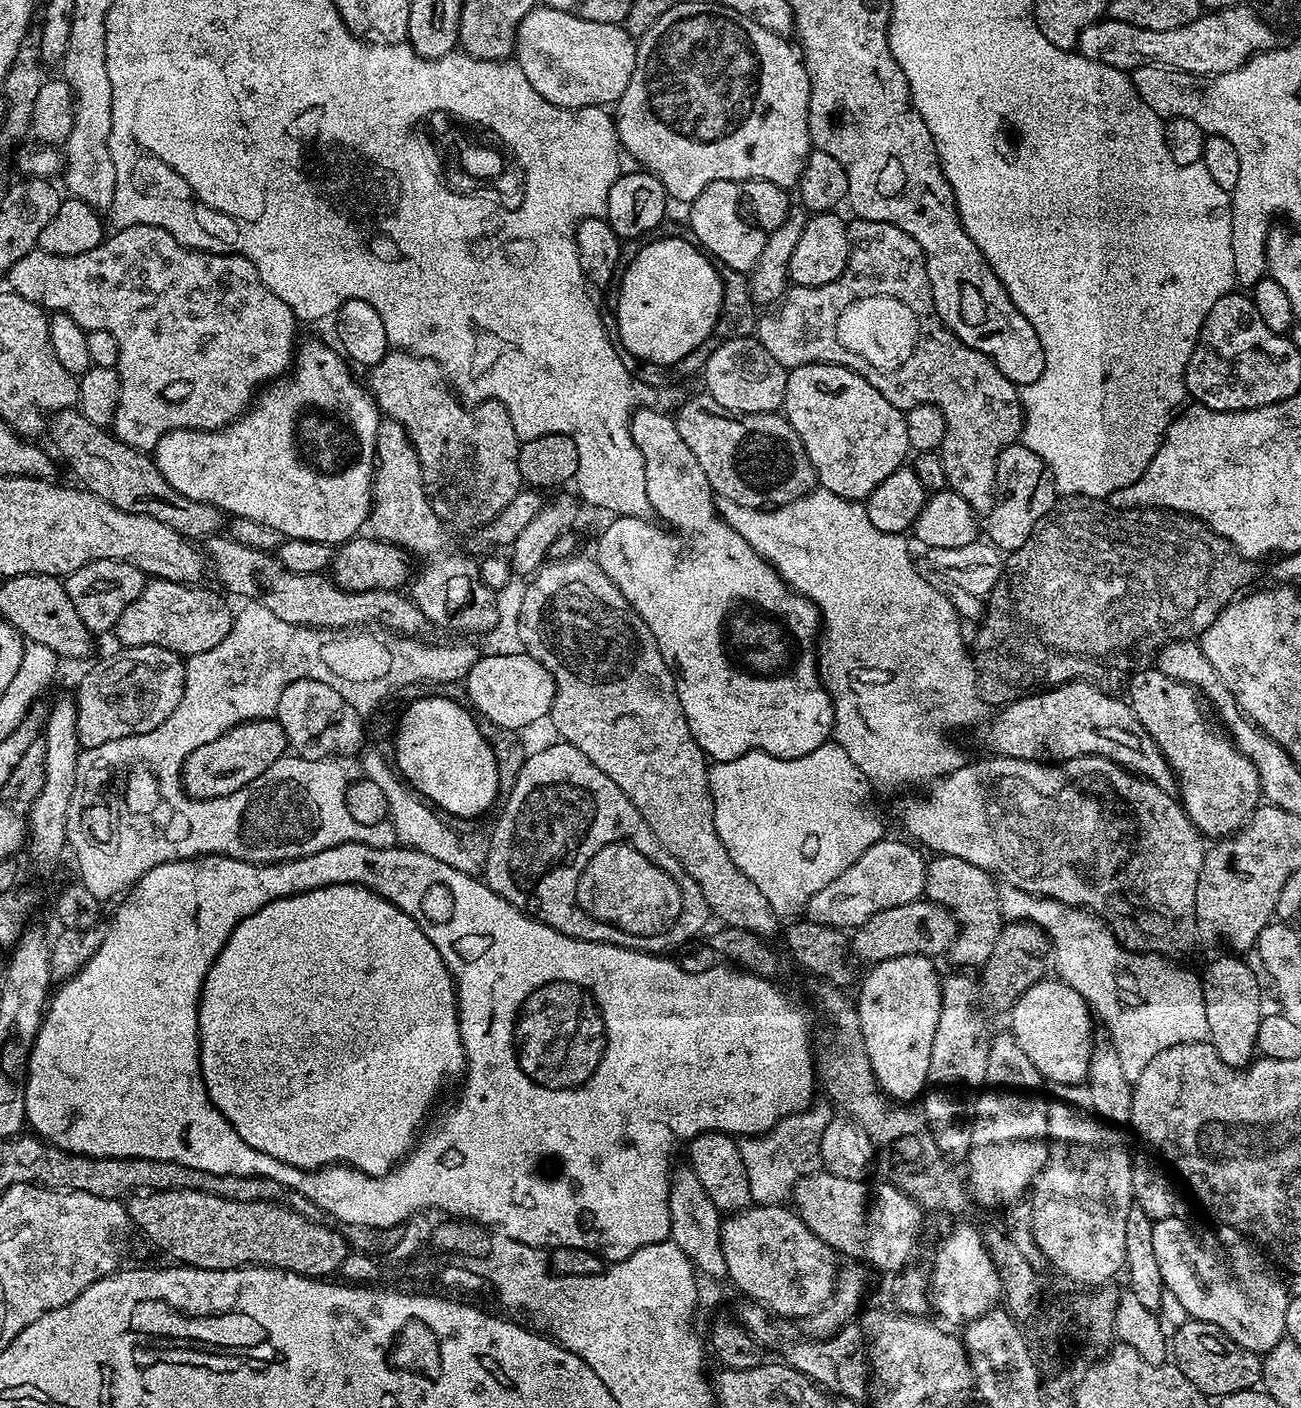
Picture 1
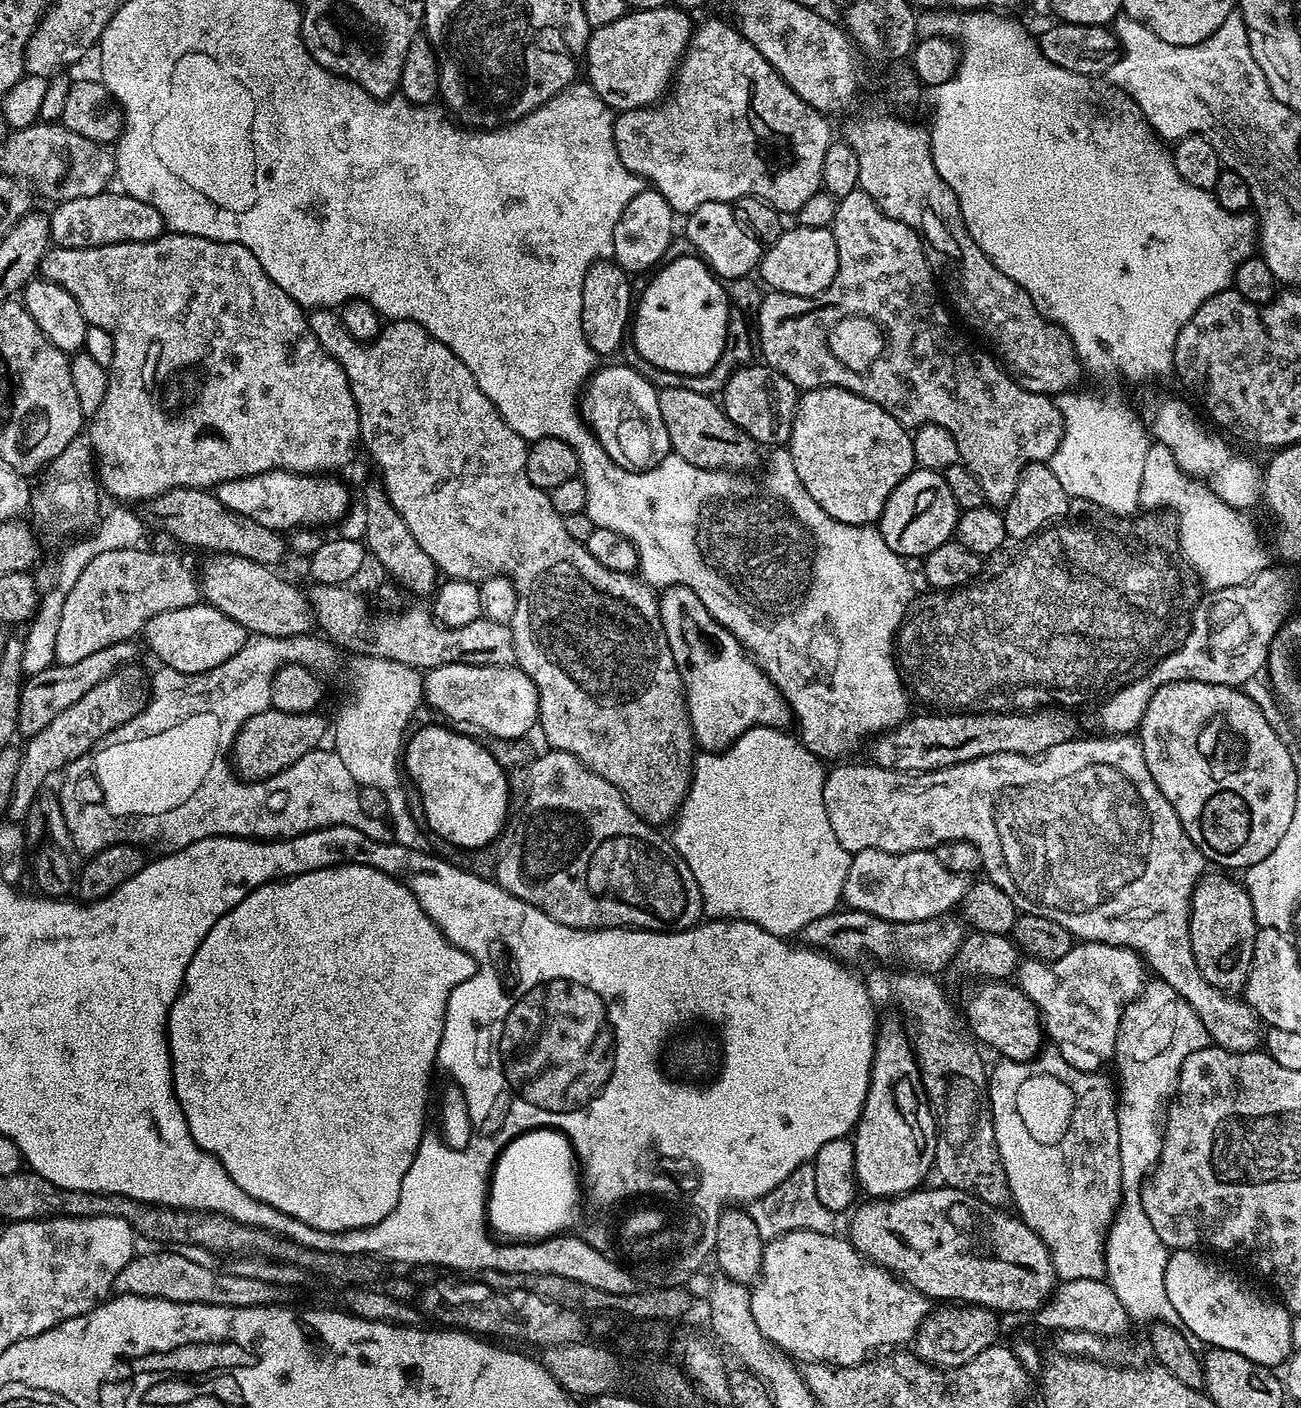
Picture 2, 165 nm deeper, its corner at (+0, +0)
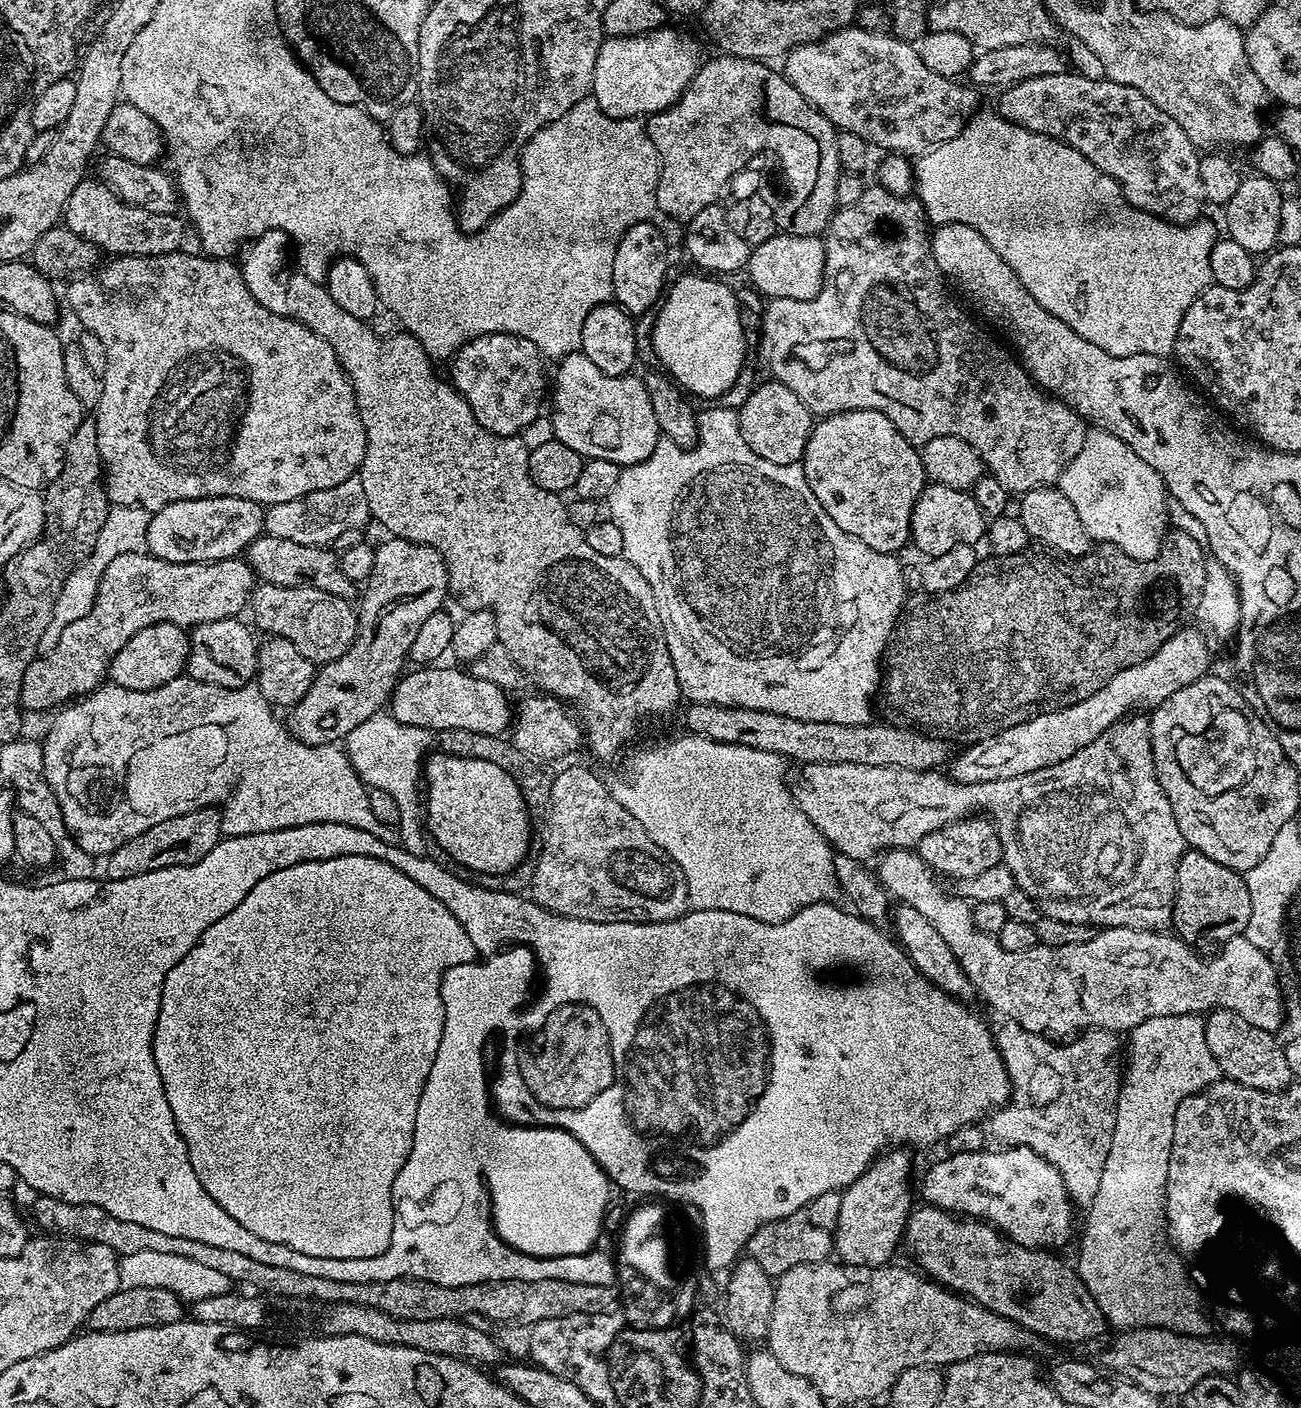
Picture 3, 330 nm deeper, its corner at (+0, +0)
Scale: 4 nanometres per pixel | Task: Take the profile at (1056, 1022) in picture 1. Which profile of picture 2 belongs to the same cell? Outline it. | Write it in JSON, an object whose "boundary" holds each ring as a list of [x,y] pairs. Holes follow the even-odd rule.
{"boundary":[[[980,982],[968,996],[962,1010],[968,1032],[981,1045],[989,1044],[1006,1060],[1035,1060],[1042,1040],[1040,1013],[1026,998],[1024,991],[1012,982]]]}

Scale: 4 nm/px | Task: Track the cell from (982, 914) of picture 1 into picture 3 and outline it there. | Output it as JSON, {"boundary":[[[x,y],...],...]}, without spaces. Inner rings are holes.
{"boundary":[[[980,814],[965,816],[962,820],[952,820],[938,830],[926,834],[916,843],[914,851],[922,858],[925,866],[936,873],[937,877],[950,876],[957,882],[982,874],[1002,860],[1000,839],[996,834],[996,828],[991,820]]]}

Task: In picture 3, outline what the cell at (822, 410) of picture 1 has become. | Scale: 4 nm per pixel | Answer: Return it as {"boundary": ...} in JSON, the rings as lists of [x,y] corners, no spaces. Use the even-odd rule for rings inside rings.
{"boundary":[[[852,408],[848,412],[836,412],[817,419],[808,435],[802,467],[810,490],[814,490],[814,498],[818,498],[822,510],[826,510],[826,514],[830,514],[846,534],[858,538],[858,542],[866,542],[870,550],[879,552],[896,554],[904,543],[909,543],[914,502],[918,502],[924,493],[926,477],[917,445],[911,444],[896,429],[894,422],[886,418],[886,414],[878,414],[878,410]]]}

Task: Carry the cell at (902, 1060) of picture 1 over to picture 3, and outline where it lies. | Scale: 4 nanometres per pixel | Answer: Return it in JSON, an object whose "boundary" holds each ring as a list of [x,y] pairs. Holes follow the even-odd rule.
{"boundary":[[[900,1146],[881,1152],[853,1184],[849,1184],[840,1192],[842,1210],[838,1210],[838,1222],[834,1229],[834,1252],[843,1263],[853,1264],[855,1268],[879,1268],[891,1261],[888,1259],[891,1258],[896,1244],[898,1248],[908,1214],[914,1207],[914,1201],[912,1201],[912,1196],[914,1200],[912,1160],[904,1152],[907,1151]]]}

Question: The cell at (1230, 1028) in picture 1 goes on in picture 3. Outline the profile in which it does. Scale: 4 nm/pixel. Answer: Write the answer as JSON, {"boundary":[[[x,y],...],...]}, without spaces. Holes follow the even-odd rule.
{"boundary":[[[1195,850],[1185,851],[1178,862],[1176,893],[1172,907],[1172,923],[1175,935],[1188,942],[1217,940],[1223,942],[1246,930],[1250,919],[1250,893],[1244,876],[1232,868],[1206,858],[1206,854]]]}

